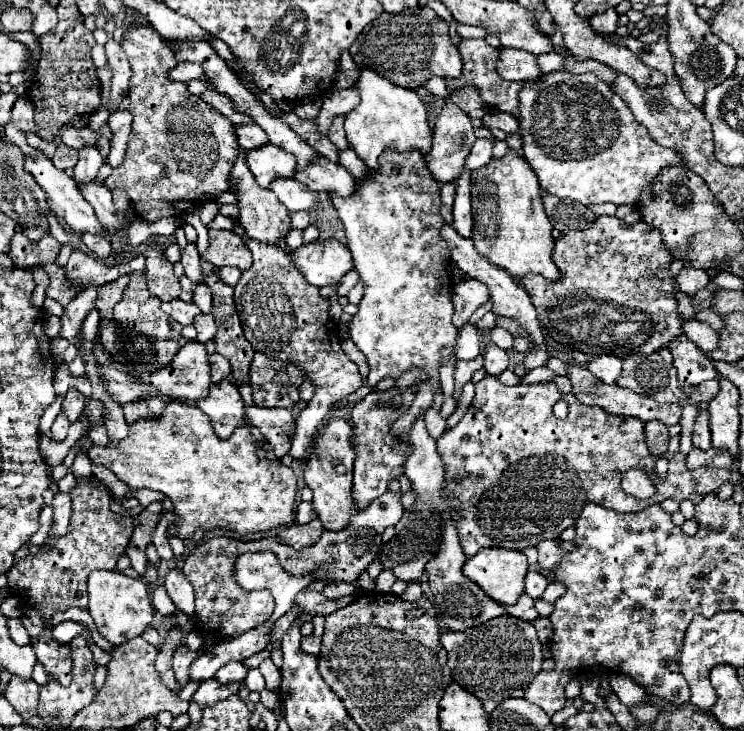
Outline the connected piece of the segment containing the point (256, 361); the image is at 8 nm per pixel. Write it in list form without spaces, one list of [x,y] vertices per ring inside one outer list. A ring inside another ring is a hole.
[[[255,352],[249,366],[249,382],[253,388],[253,404],[261,408],[287,408],[293,410],[299,402],[299,384],[305,380],[301,368],[271,360],[261,352]]]

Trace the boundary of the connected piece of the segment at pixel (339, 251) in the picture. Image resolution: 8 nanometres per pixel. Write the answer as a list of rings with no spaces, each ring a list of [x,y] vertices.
[[[315,240],[291,252],[297,270],[303,272],[313,286],[339,284],[341,278],[353,268],[351,252],[339,240]]]

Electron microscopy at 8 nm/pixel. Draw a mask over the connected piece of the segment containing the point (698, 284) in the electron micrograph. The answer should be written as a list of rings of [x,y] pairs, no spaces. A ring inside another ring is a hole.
[[[685,266],[681,270],[681,274],[677,276],[677,284],[681,288],[681,292],[685,292],[687,296],[695,296],[701,288],[705,288],[709,282],[709,276],[705,270],[695,270],[691,266]]]

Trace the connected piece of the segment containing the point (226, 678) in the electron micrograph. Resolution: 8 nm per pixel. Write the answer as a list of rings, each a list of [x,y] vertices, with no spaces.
[[[229,662],[223,668],[219,668],[219,672],[215,674],[215,678],[221,684],[231,684],[231,682],[243,682],[247,676],[247,668],[243,666],[243,662]]]

